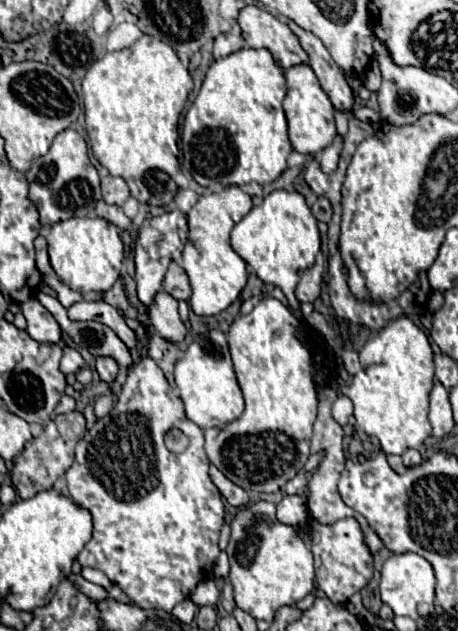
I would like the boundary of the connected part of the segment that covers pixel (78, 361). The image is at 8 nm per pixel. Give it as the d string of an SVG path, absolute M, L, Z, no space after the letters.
M60 340L60 346L62 346L62 350L64 350L64 356L62 356L62 362L60 362L60 370L62 370L64 374L76 372L76 370L80 370L80 368L86 366L82 354L80 354L76 348L70 348L64 340Z

